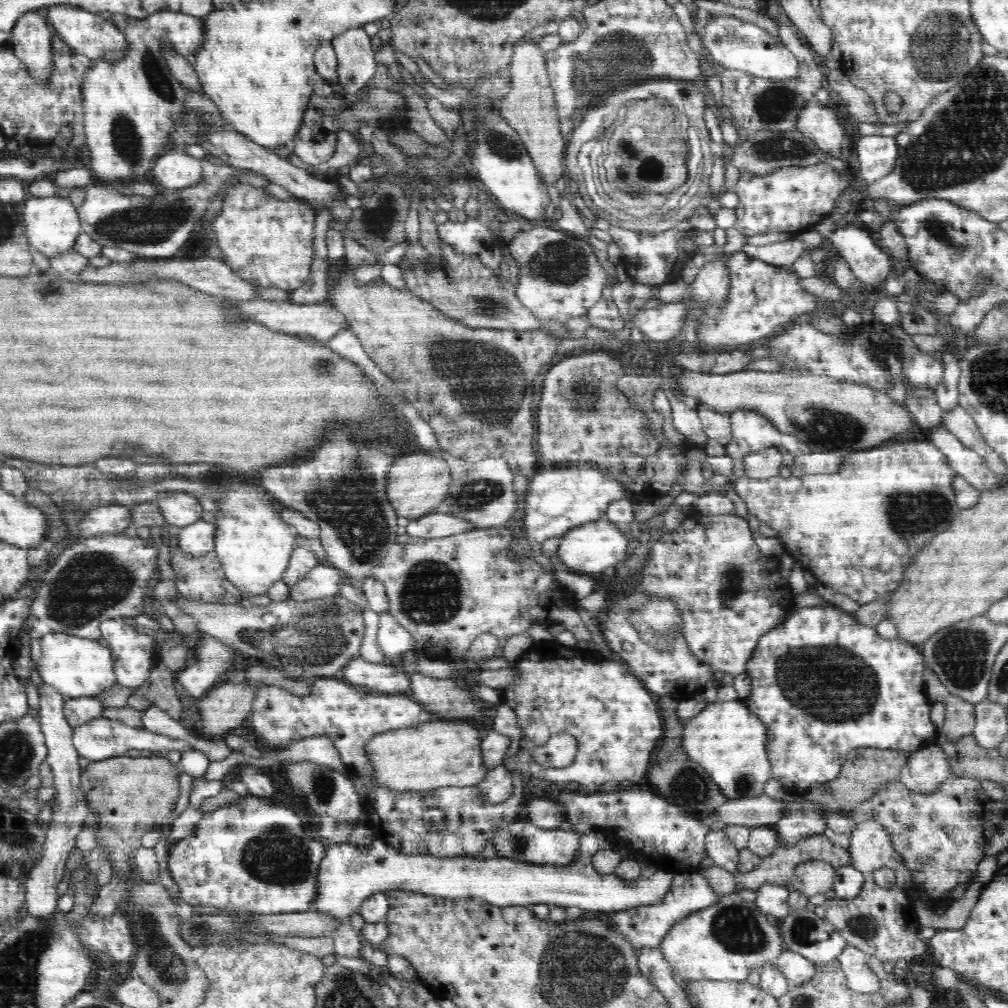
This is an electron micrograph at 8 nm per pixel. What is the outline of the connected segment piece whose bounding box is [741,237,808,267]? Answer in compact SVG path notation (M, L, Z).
M795 237L763 246L746 243L741 248L748 256L763 260L774 267L793 267L796 260L802 258L805 250L808 250L806 244Z

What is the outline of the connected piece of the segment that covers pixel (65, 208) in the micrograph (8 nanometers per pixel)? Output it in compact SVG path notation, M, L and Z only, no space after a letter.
M46 196L28 198L21 207L24 230L32 248L50 258L72 250L77 236L82 232L77 209L68 198Z

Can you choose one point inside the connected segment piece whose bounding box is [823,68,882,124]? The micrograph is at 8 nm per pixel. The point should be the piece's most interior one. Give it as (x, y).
(859, 104)

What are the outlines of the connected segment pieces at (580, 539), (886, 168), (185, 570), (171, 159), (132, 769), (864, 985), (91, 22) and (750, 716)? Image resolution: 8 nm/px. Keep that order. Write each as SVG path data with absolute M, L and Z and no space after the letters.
M601 516L594 522L589 522L561 535L556 559L574 574L588 574L595 577L610 573L613 568L626 558L626 547L629 539L610 522L606 516Z
M862 136L856 142L860 176L872 184L892 172L898 160L896 136Z
M179 548L170 554L170 564L175 572L178 594L202 603L220 603L227 593L221 582L225 572L215 551L202 556L188 556Z
M167 150L157 158L152 178L168 191L196 186L203 176L201 162L182 150Z
M154 753L150 758L128 758L128 756L113 757L104 761L93 761L81 771L81 788L87 800L89 812L98 814L98 834L96 845L108 849L108 858L112 866L113 876L128 876L133 870L130 856L142 847L142 836L151 829L159 829L162 820L168 817L175 808L179 795L179 779L176 774L181 771L165 757Z
M847 944L837 959L847 978L848 986L854 992L869 993L879 989L878 977L868 966L865 952Z
M50 5L44 8L44 15L57 35L76 53L84 57L94 61L117 61L127 51L127 42L121 29L116 28L111 21L102 19L100 14L68 5Z
M726 700L726 702L715 702L709 704L696 716L685 722L682 733L682 749L690 758L708 774L710 778L720 787L720 792L730 799L749 799L760 796L766 782L772 779L771 764L766 751L768 738L765 724L754 713L746 708L744 700Z

